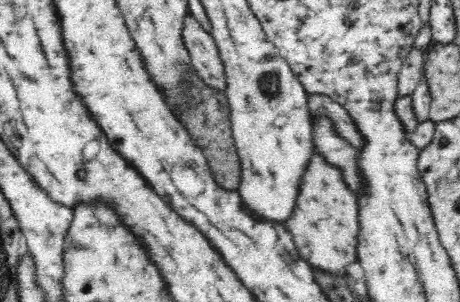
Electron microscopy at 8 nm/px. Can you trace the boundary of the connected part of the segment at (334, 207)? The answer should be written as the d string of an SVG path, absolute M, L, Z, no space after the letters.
M318 155L309 163L302 179L297 206L285 228L292 234L300 257L312 267L326 271L330 277L344 277L348 267L359 261L357 247L361 242L359 201L346 189L338 169L328 167Z

